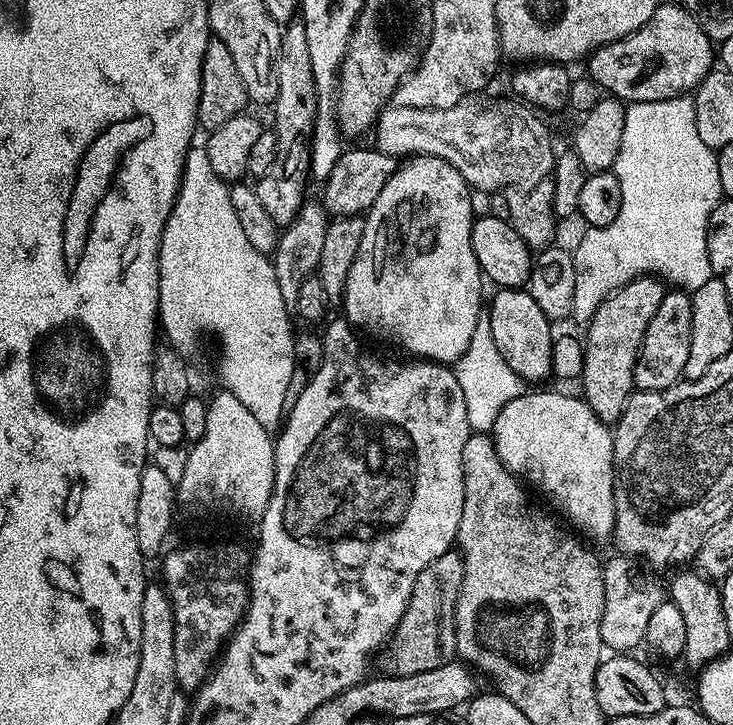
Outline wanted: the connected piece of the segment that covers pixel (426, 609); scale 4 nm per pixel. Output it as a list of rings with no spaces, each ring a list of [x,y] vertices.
[[[456,550],[434,558],[434,562],[418,574],[410,602],[387,649],[389,662],[396,664],[395,675],[426,674],[426,670],[448,664],[456,656],[456,603],[463,577],[464,557]]]

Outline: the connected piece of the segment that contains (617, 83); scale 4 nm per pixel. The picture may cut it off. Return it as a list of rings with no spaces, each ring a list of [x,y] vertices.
[[[662,2],[637,32],[630,33],[624,40],[615,40],[596,49],[587,57],[587,64],[587,75],[591,76],[594,82],[598,82],[605,93],[611,94],[615,99],[628,104],[662,102],[675,96],[695,93],[697,86],[708,77],[709,72],[713,71],[714,42],[680,3]]]

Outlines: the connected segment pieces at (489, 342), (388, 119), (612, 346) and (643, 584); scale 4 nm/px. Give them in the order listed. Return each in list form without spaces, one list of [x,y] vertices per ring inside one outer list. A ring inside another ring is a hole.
[[[484,314],[478,318],[474,326],[474,338],[470,338],[470,346],[466,346],[466,350],[456,361],[454,371],[458,386],[462,386],[462,398],[466,398],[469,429],[476,434],[491,433],[494,422],[498,422],[498,414],[502,414],[502,406],[506,406],[506,402],[514,402],[514,398],[523,396],[526,391],[525,381],[514,370],[510,370],[510,366],[506,366],[506,358],[498,354],[490,322]]]
[[[473,94],[449,108],[411,108],[392,104],[383,109],[376,120],[374,147],[382,154],[397,158],[404,158],[409,154],[442,158],[450,162],[450,166],[454,166],[454,170],[462,174],[469,189],[477,193],[500,194],[509,188],[533,188],[538,186],[538,182],[549,179],[556,166],[557,153],[552,152],[552,136],[548,133],[547,126],[539,120],[541,117],[527,104],[515,99],[483,100],[484,98],[483,95]]]
[[[655,275],[640,276],[619,288],[611,296],[607,296],[586,325],[588,337],[583,337],[582,340],[584,345],[582,399],[606,425],[615,425],[624,412],[626,402],[632,396],[634,366],[638,362],[642,338],[646,338],[646,326],[650,318],[654,318],[658,306],[662,306],[665,291],[665,281]]]
[[[616,554],[612,561],[604,564],[604,609],[600,629],[604,648],[613,653],[628,654],[636,650],[632,648],[641,647],[644,644],[646,626],[650,623],[654,610],[665,603],[665,585],[663,588],[656,584],[655,578],[647,576],[643,570],[645,571],[639,559],[623,554]]]

